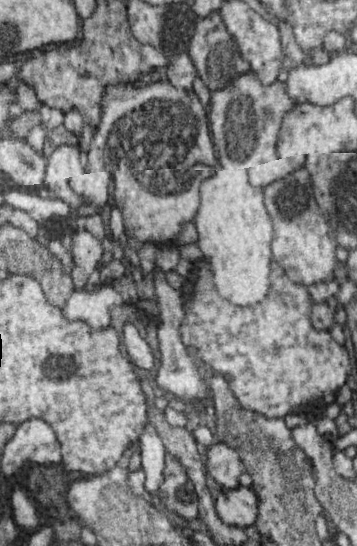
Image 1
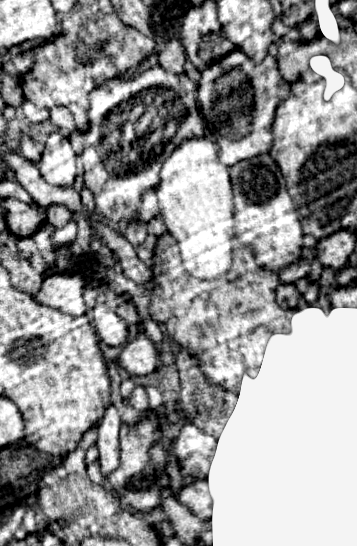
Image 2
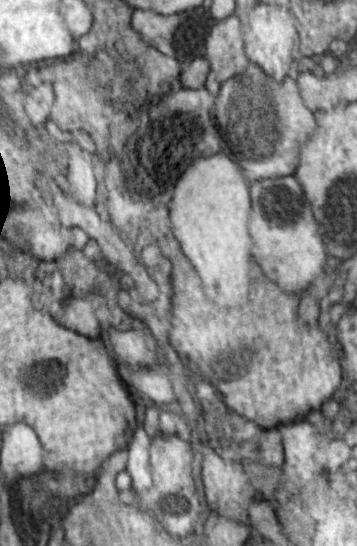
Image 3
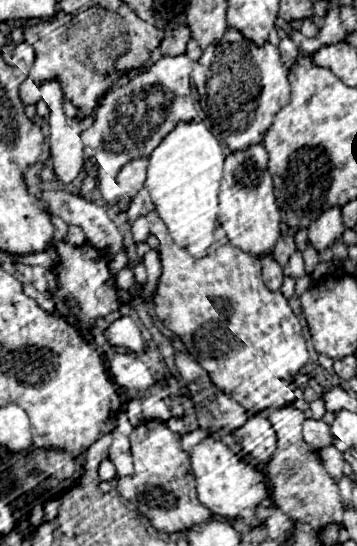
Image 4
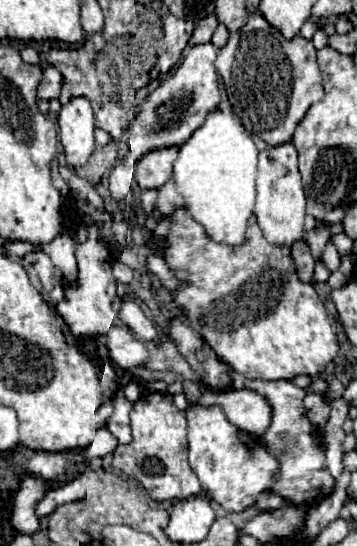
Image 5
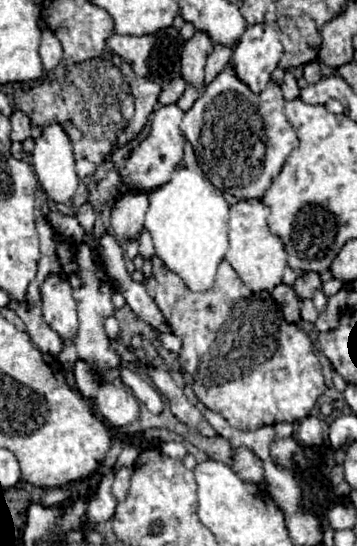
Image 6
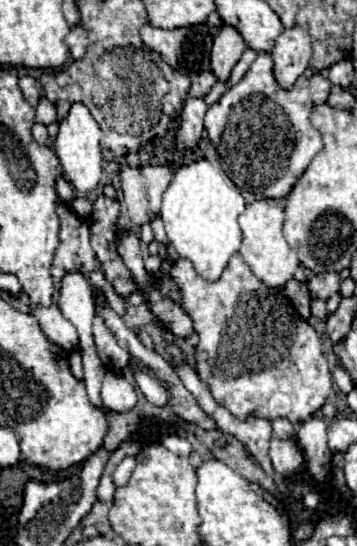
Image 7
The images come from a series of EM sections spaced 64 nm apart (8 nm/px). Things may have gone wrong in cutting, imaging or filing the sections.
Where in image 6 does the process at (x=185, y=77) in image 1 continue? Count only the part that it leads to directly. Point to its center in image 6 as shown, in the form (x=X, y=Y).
(x=171, y=94)

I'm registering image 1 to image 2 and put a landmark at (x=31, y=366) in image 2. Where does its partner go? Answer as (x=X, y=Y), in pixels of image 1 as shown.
(x=64, y=382)

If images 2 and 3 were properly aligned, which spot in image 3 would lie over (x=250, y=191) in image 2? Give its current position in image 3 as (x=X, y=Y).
(x=273, y=214)

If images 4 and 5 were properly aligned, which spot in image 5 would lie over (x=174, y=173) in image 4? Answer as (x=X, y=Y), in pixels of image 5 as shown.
(x=210, y=175)

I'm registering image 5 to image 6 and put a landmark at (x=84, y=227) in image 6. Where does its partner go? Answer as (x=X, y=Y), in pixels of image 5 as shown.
(x=98, y=193)

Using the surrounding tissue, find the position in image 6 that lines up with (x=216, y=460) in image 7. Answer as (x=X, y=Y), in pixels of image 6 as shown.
(x=214, y=463)

